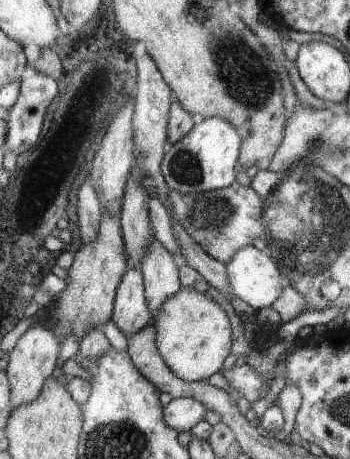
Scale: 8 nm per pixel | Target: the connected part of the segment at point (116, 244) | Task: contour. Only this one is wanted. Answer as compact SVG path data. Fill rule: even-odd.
M103 211L98 237L88 245L81 245L69 257L66 266L67 277L64 281L68 283L68 287L62 293L56 293L47 305L38 309L34 315L37 316L36 321L32 326L44 325L50 331L55 331L56 335L60 335L60 339L67 339L73 335L80 343L88 331L100 330L104 323L110 321L115 309L115 295L129 267L126 263L126 247L120 227L120 212L110 215Z

